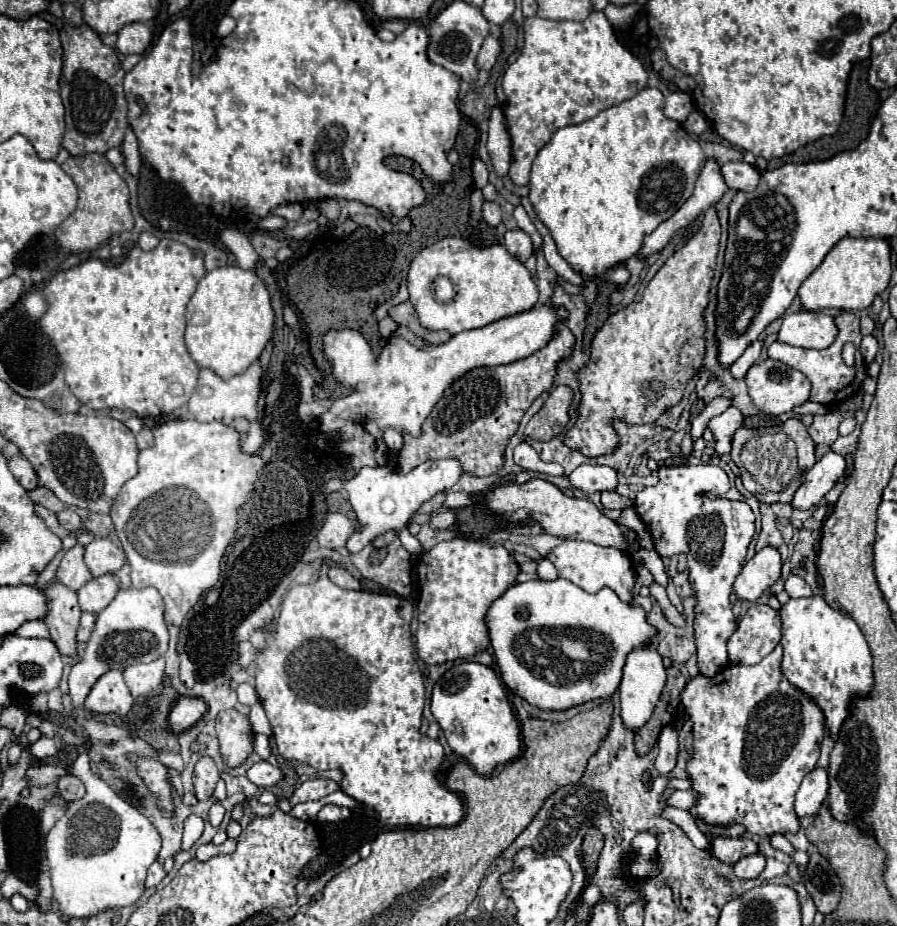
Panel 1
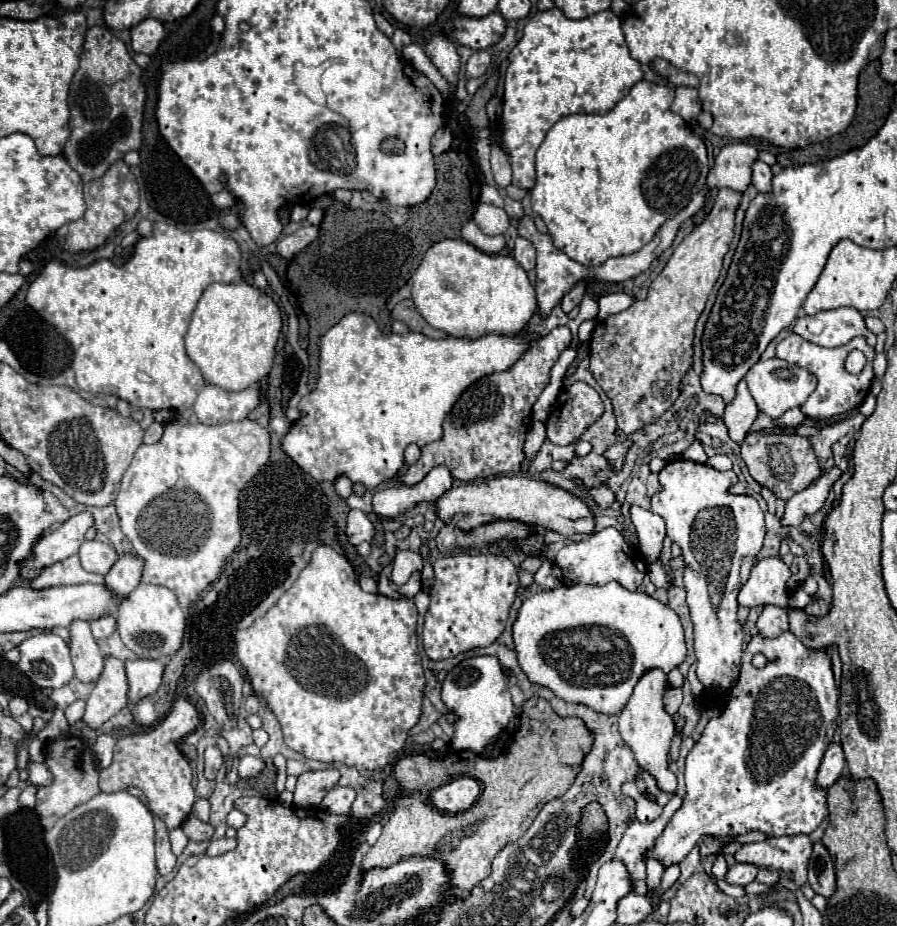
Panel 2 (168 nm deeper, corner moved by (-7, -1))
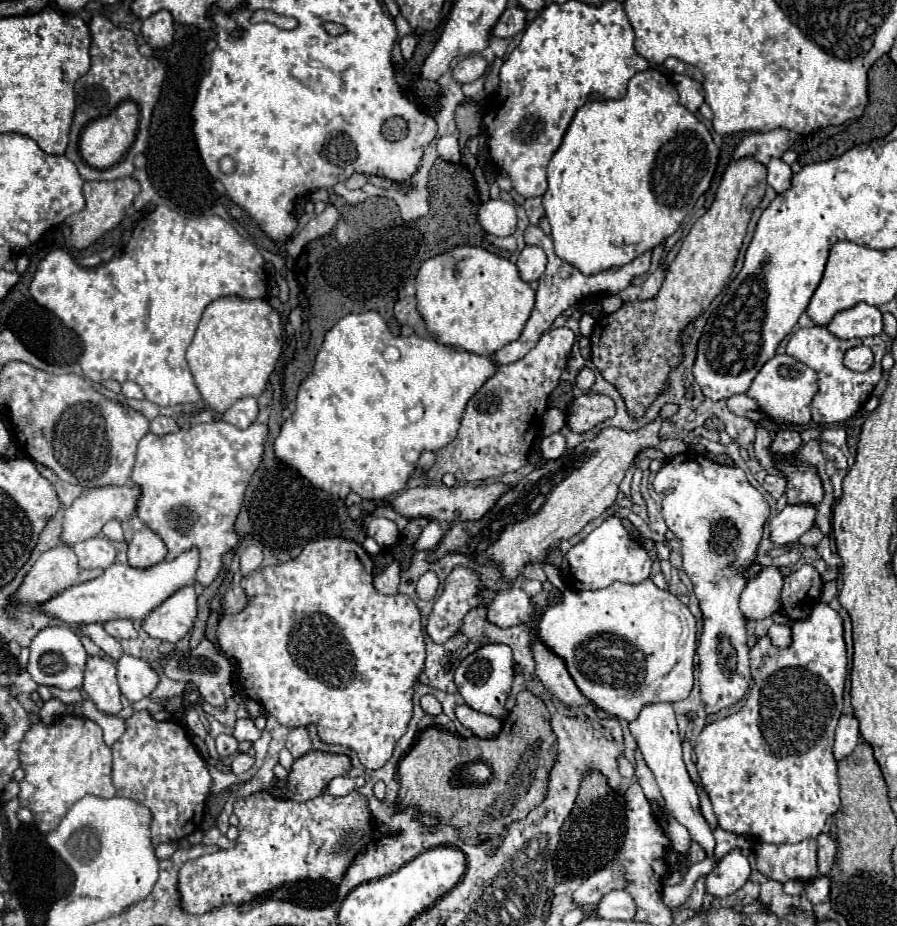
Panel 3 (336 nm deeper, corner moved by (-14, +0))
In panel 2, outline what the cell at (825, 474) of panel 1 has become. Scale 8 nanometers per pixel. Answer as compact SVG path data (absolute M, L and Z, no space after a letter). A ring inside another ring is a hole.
M833 466L823 476L819 476L809 488L805 488L805 490L797 492L793 498L789 498L787 504L785 504L783 518L781 518L781 526L797 526L805 518L819 512L823 508L823 502L829 494L833 482L839 476L841 476L841 470L837 466Z

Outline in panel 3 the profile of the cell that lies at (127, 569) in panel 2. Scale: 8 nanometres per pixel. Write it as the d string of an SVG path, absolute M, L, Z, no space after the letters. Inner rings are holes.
M148 527L140 529L128 543L128 565L130 567L152 567L166 557L166 545Z

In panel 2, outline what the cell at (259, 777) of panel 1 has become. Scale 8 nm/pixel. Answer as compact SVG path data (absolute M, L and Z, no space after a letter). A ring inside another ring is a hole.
M243 756L243 758L239 758L237 770L239 770L239 778L257 776L263 770L263 760L255 758L255 756Z

